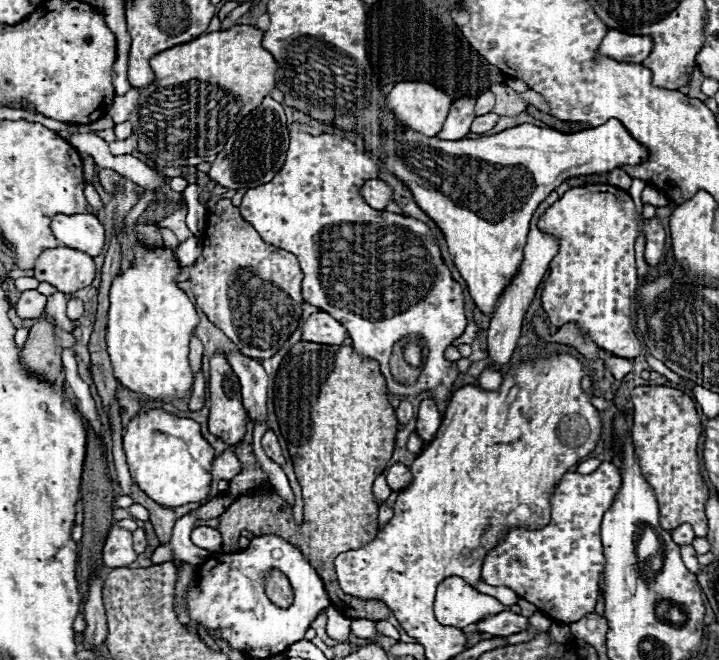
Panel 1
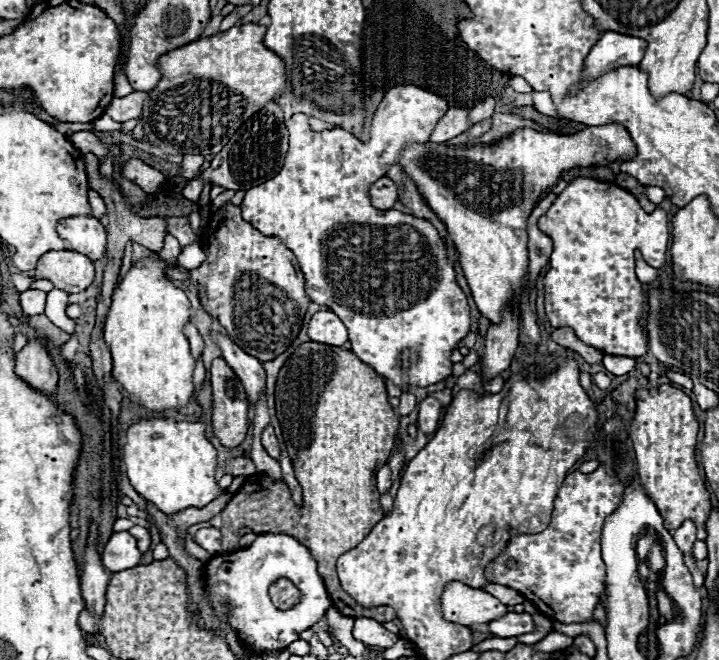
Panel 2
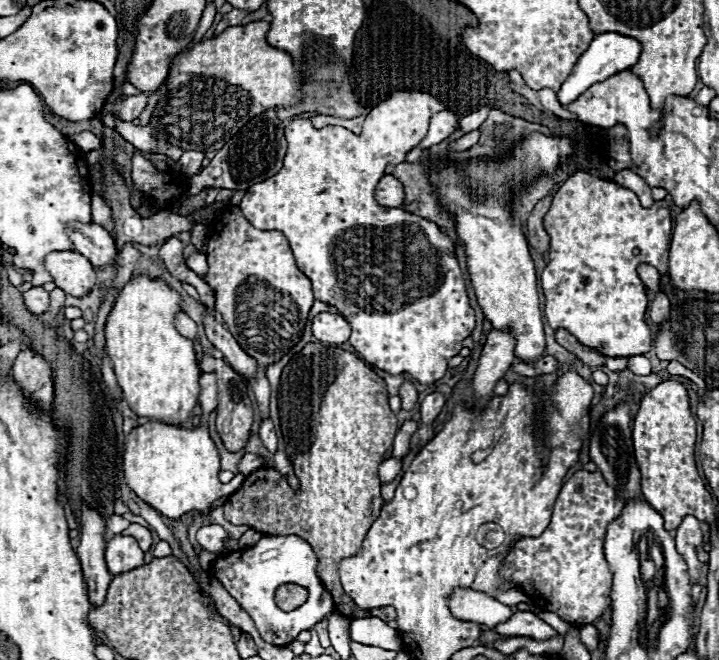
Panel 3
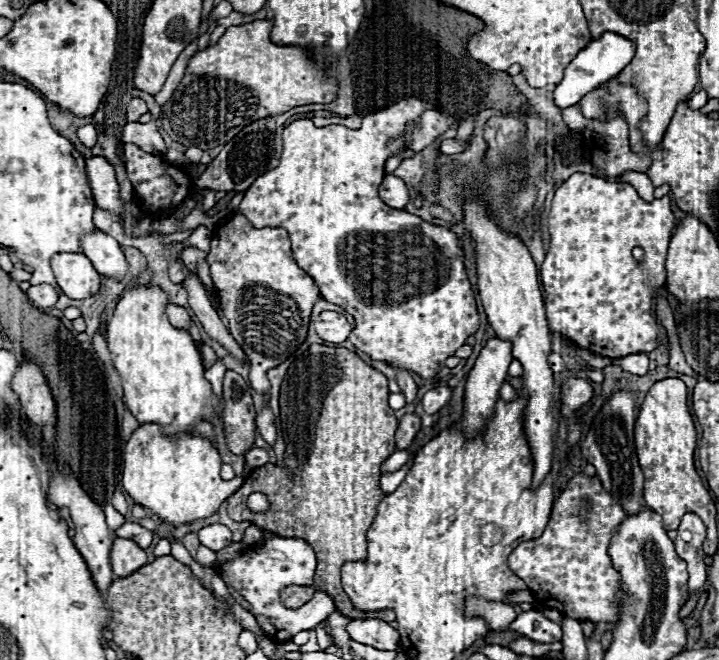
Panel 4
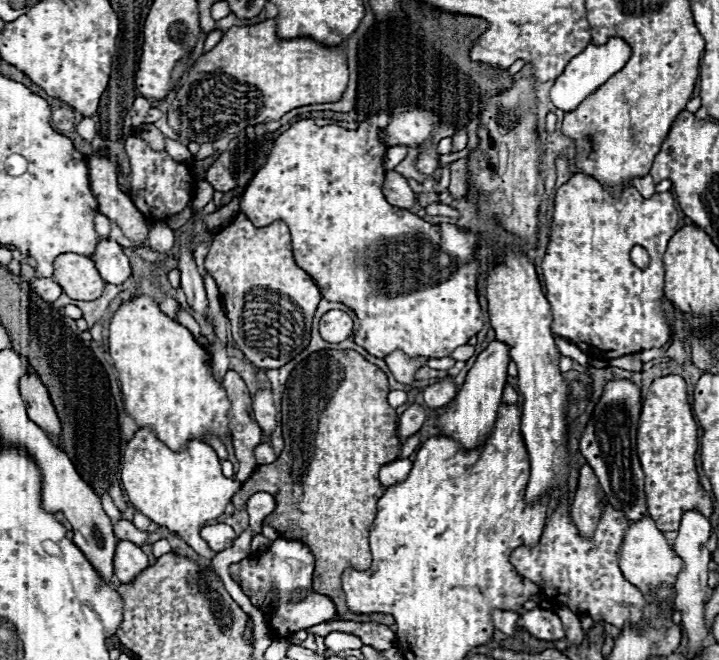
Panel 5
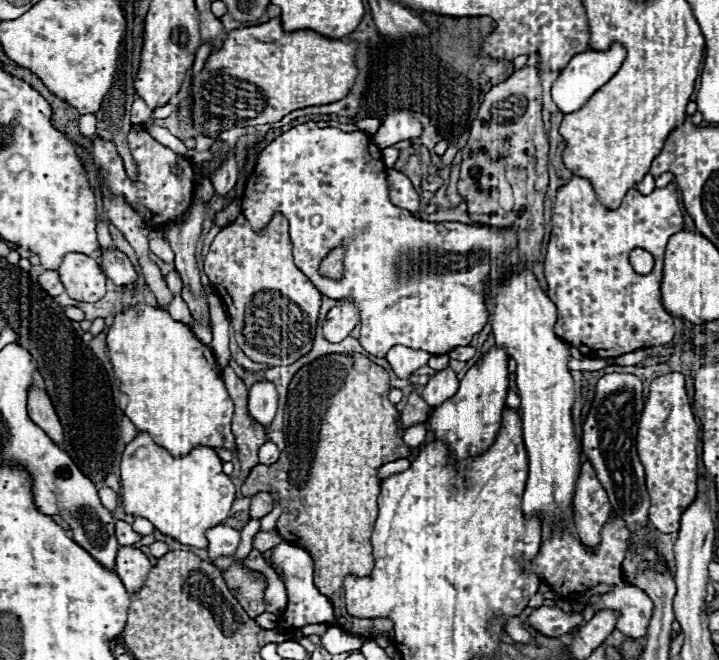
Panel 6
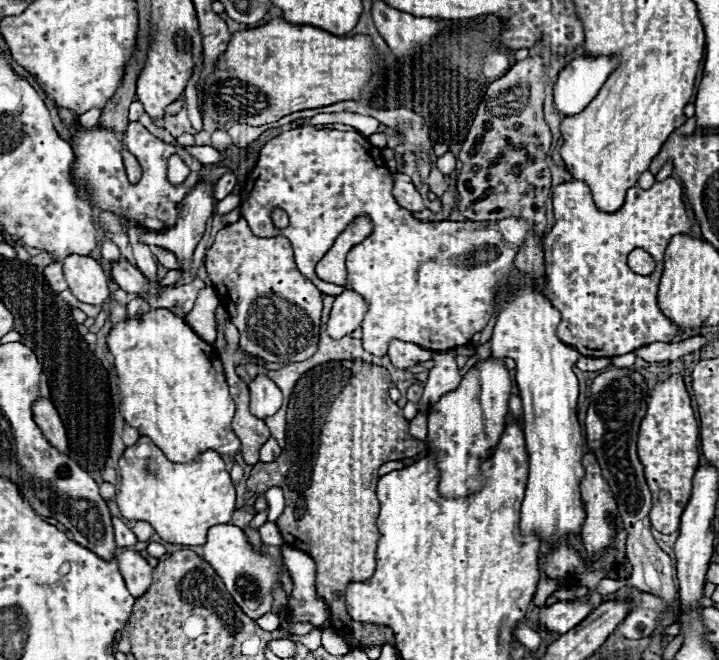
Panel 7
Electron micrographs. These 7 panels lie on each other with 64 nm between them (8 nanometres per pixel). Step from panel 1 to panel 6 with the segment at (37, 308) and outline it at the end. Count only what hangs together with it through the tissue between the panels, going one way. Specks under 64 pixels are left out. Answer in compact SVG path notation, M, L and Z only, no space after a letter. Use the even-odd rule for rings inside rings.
M48 270L48 272L44 272L42 276L38 276L38 284L40 284L40 288L42 288L48 296L52 296L52 298L56 298L56 296L60 296L60 294L64 292L64 286L62 286L56 270Z

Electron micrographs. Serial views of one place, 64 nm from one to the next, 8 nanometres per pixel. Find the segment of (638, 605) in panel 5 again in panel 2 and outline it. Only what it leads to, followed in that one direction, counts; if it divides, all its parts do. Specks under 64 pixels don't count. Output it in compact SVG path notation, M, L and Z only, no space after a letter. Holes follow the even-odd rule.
M600 466L592 474L568 474L556 494L550 526L540 534L514 534L504 552L486 566L488 582L518 590L526 600L536 604L538 612L558 622L588 622L604 594L606 570L600 554L602 524L618 508L622 492L622 482L608 466Z

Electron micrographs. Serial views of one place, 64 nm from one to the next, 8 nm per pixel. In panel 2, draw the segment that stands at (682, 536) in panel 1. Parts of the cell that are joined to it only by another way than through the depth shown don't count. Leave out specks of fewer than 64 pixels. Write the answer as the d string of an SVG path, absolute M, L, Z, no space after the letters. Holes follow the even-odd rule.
M686 520L678 530L674 530L674 540L682 552L692 552L696 542L696 526L692 520Z

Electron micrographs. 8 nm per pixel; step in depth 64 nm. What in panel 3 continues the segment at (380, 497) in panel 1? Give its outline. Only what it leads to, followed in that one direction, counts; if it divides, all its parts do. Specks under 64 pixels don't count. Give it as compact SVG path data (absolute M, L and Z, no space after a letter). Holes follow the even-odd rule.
M396 458L384 460L384 462L380 464L380 472L378 472L380 482L382 482L382 484L392 482L392 480L396 478L396 474L400 472L400 468L402 468L402 460L396 460Z

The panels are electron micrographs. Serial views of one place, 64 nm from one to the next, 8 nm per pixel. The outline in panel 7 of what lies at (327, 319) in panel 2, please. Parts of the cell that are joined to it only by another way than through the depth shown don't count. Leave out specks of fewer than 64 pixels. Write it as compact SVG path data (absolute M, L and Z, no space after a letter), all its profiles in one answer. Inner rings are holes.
M346 290L344 294L336 296L336 302L330 310L330 318L326 322L326 332L330 338L342 338L350 332L354 332L366 314L366 304L362 296L358 296L352 290Z

